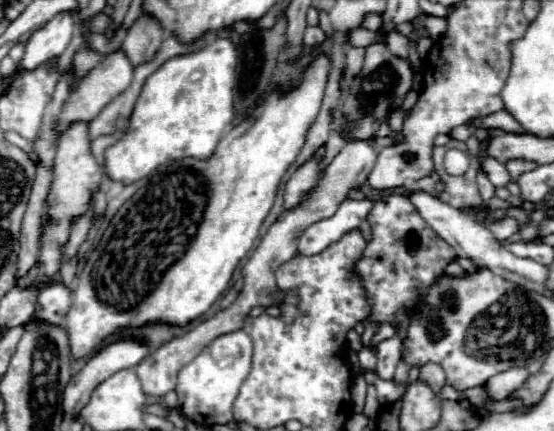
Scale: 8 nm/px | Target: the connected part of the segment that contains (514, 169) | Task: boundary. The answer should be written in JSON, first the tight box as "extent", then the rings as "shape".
{"extent":[506,159,538,179],"shape":[[[510,159],[508,163],[506,163],[506,169],[508,169],[508,173],[514,177],[514,179],[518,179],[524,171],[532,171],[532,169],[536,169],[538,165],[534,163],[534,161],[524,161],[524,159]]]}

